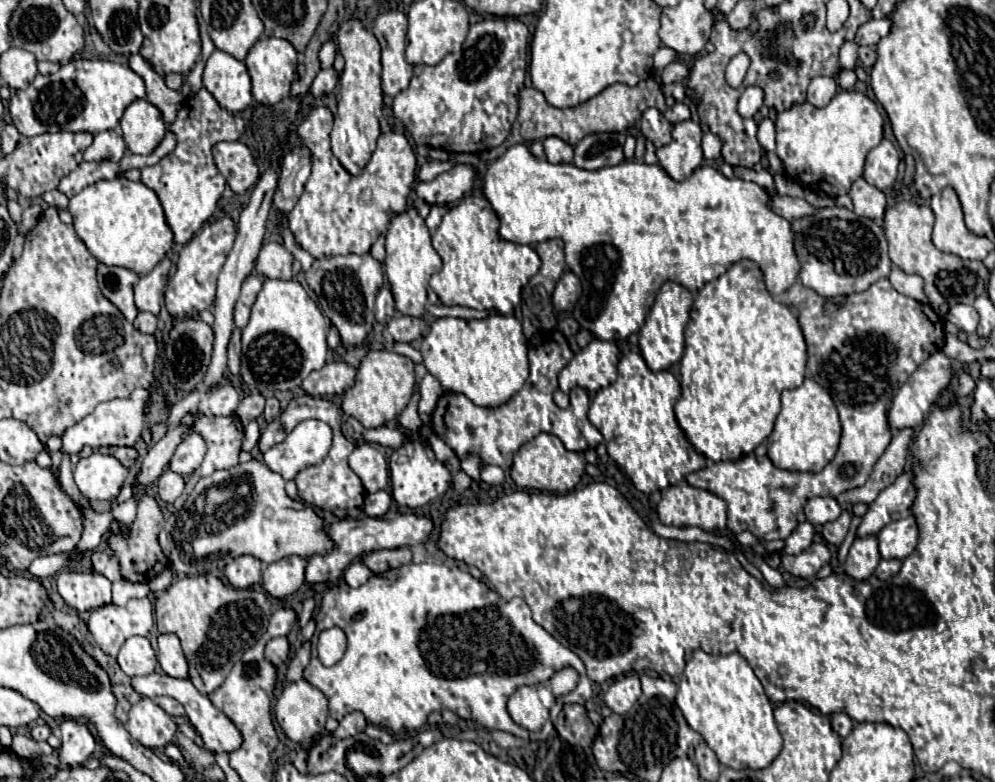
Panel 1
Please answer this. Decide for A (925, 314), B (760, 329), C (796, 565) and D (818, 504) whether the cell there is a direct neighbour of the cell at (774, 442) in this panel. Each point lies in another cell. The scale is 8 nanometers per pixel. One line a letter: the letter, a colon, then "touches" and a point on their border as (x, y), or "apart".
A: touches (839, 438)
B: touches (779, 407)
C: apart
D: apart

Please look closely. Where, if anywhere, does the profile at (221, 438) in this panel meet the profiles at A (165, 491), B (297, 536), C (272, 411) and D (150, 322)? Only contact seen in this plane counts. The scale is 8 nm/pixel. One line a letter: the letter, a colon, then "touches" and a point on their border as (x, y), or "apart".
A: touches (182, 492)
B: touches (199, 478)
C: apart
D: apart

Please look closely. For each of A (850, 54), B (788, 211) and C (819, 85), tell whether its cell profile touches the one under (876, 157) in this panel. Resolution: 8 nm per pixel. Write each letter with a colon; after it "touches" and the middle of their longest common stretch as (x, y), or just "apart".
A: apart
B: apart
C: apart

